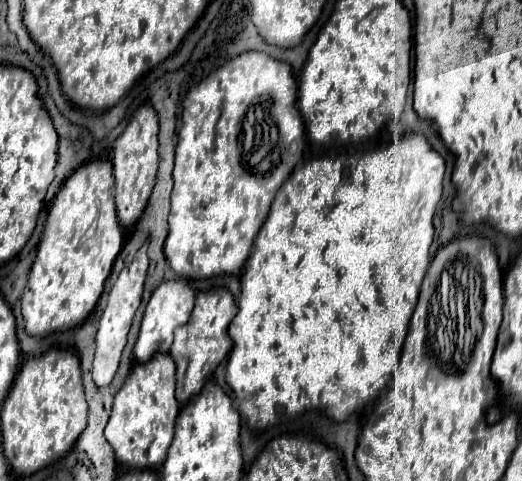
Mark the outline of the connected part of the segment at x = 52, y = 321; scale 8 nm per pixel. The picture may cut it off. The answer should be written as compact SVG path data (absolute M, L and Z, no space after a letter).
M84 163L64 181L48 211L38 255L20 297L26 331L34 337L46 337L80 327L96 307L120 249L122 227L114 211L112 163Z

